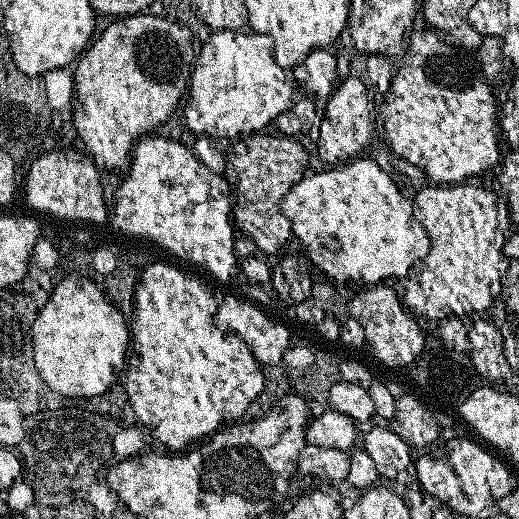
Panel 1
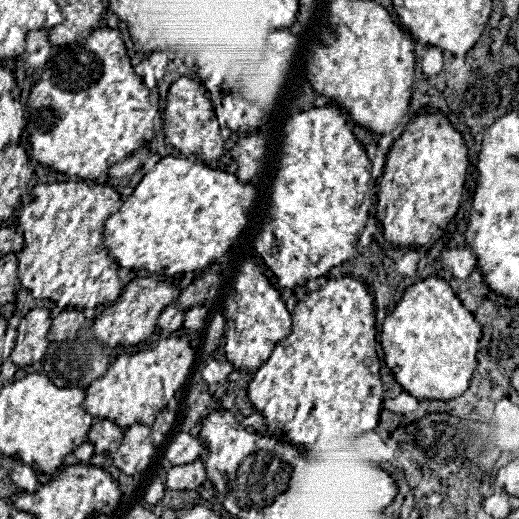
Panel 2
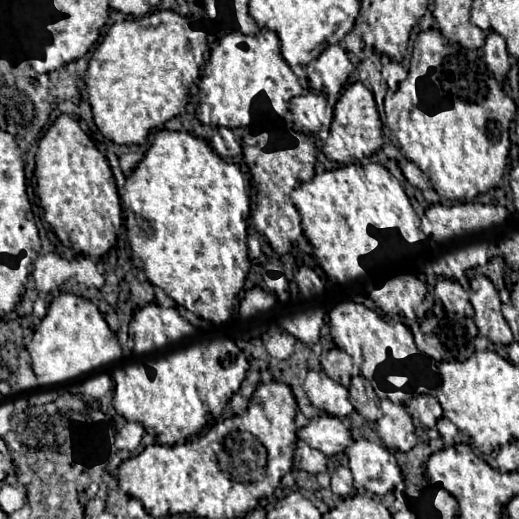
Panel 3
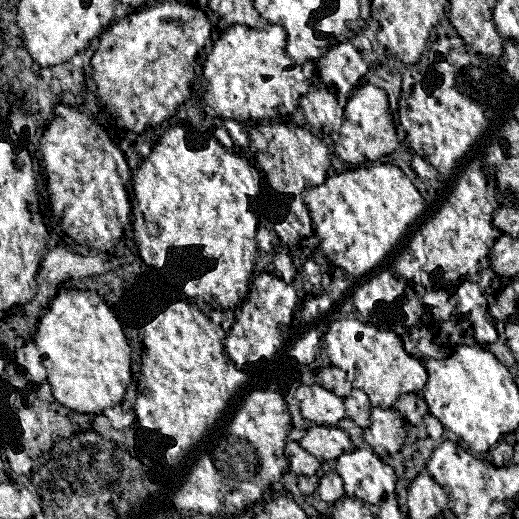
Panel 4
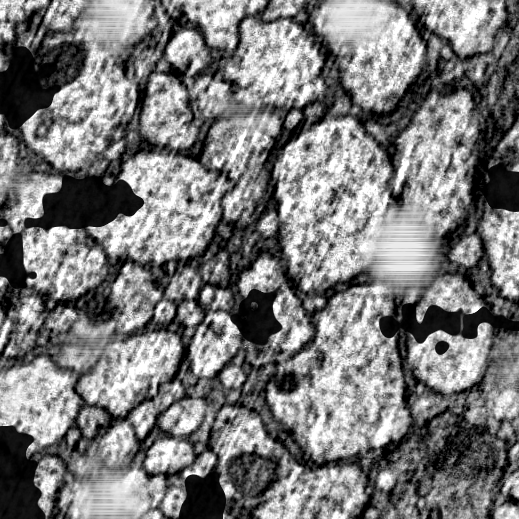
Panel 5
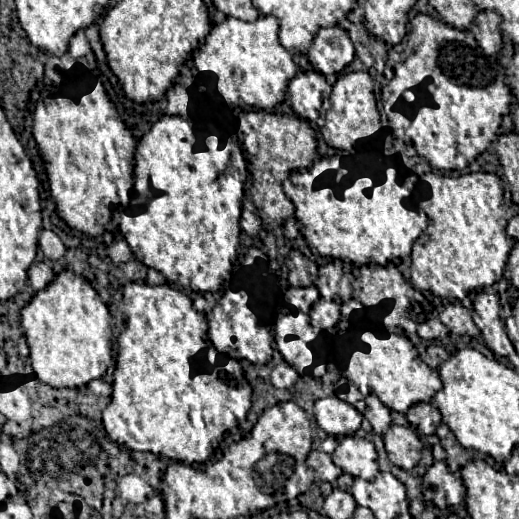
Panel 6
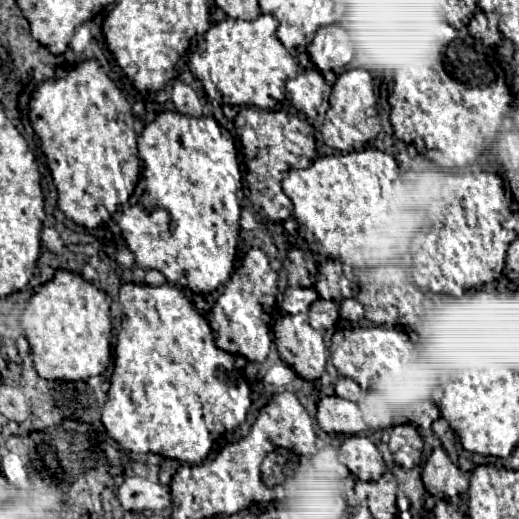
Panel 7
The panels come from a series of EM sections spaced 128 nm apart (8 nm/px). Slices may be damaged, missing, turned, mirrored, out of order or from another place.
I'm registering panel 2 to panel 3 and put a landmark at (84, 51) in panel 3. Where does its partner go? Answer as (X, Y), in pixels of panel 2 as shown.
(415, 32)

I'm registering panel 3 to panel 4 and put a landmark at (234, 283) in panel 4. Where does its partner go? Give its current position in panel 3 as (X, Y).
(224, 293)

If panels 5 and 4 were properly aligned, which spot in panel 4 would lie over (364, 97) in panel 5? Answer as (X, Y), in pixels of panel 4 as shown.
(162, 104)

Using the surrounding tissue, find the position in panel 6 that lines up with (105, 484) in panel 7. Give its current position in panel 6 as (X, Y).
(105, 484)

